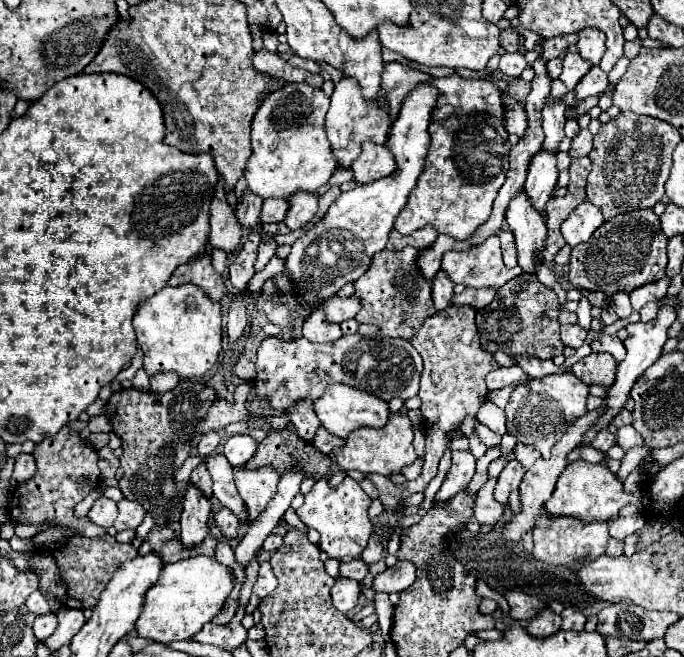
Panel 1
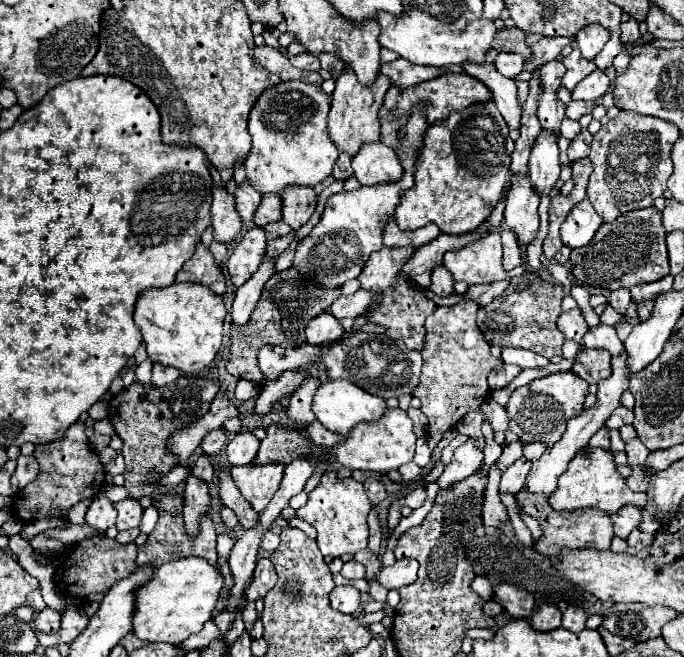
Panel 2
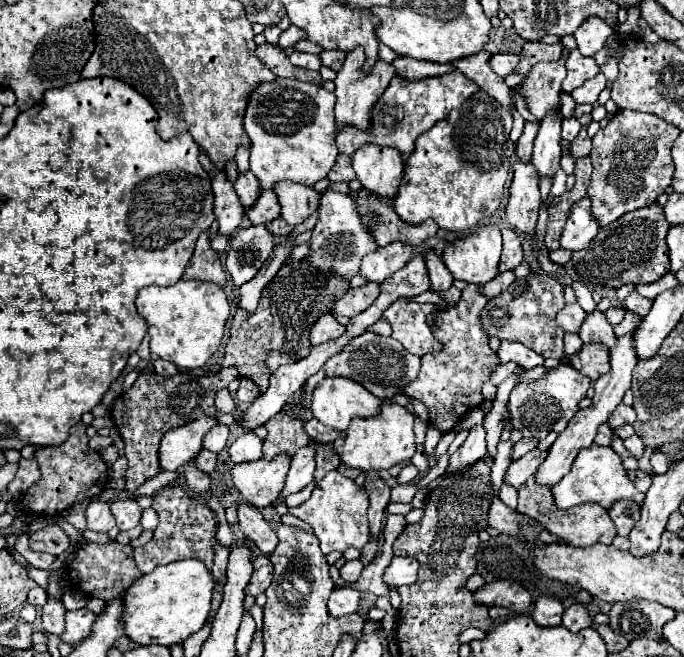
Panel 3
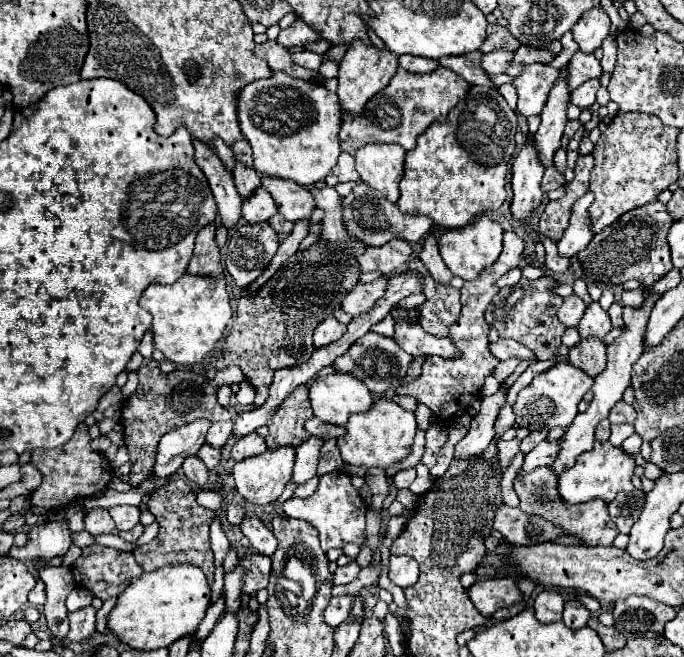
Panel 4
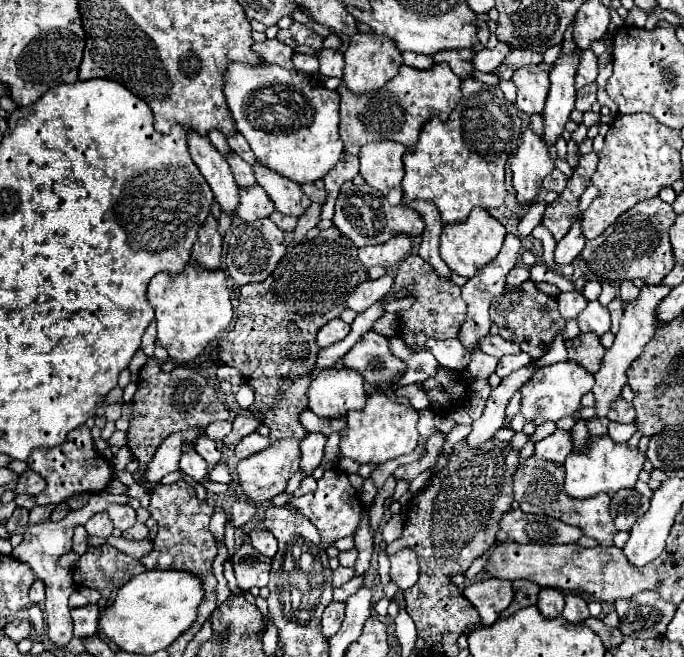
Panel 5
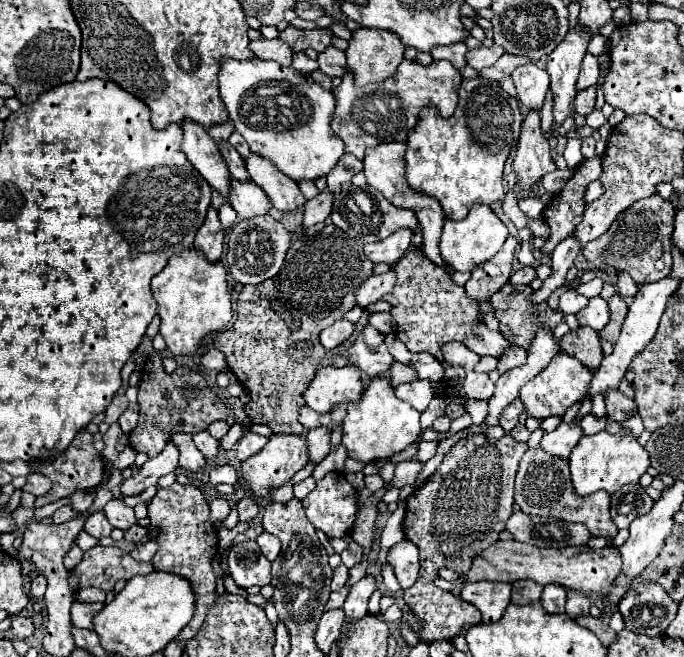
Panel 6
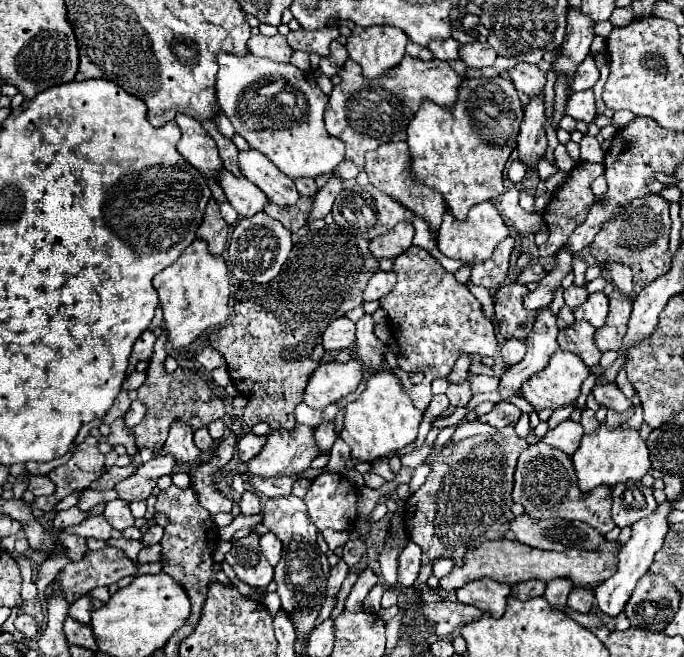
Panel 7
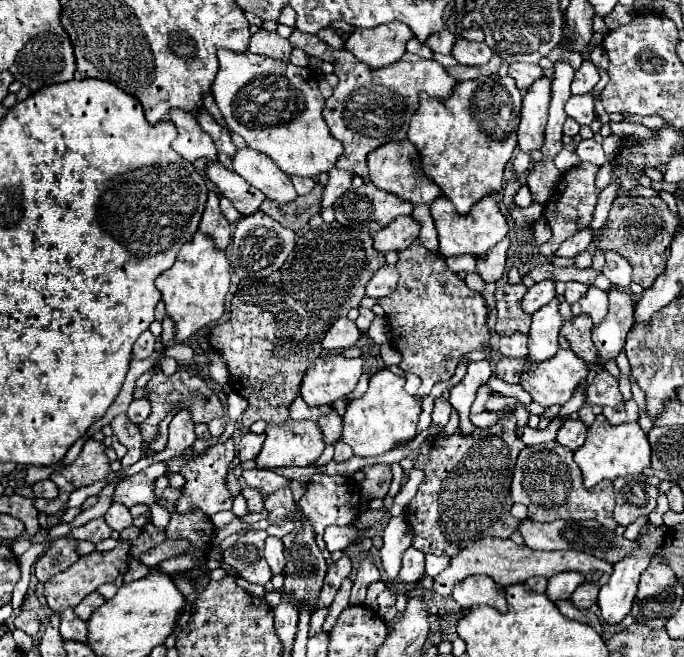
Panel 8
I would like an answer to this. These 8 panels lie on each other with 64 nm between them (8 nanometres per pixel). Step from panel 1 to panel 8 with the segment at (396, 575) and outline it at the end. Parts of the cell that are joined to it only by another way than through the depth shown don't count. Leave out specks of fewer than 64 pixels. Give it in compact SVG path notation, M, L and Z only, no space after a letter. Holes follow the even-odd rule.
M408 548L402 556L398 580L404 584L416 584L422 576L424 576L424 554L416 548Z

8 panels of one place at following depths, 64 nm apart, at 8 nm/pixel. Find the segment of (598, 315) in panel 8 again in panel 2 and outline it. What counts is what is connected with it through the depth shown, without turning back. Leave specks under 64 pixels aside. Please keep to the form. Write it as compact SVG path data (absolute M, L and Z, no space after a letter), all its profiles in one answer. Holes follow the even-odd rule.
M598 324L596 328L590 328L582 338L586 348L606 348L612 356L620 354L624 350L620 338L616 336L616 330L606 324Z

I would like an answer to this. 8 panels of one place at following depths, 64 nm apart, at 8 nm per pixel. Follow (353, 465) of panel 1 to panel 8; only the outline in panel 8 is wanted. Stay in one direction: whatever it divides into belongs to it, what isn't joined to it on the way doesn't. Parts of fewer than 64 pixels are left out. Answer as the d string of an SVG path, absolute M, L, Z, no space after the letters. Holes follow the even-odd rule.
M390 370L376 372L370 378L366 394L346 406L342 442L352 446L356 456L380 456L392 450L398 442L416 436L416 424L422 408L420 402L404 390L404 382L404 376L396 376Z

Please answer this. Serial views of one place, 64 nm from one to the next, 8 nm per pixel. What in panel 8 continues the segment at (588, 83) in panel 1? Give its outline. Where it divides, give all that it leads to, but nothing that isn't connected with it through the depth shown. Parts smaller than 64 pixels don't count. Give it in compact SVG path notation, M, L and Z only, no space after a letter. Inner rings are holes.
M592 94L570 96L570 100L568 100L568 104L566 104L566 114L568 114L570 118L574 118L580 126L590 124L590 122L596 118Z

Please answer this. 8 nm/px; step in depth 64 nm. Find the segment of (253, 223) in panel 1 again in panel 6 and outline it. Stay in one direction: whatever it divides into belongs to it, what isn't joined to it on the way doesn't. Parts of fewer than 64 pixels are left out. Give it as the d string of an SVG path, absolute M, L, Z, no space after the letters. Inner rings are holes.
M220 142L220 144L218 144L218 148L220 148L222 158L224 158L224 160L226 160L226 164L228 164L230 174L232 174L236 180L242 180L242 182L250 180L250 176L248 176L246 168L244 168L244 160L242 160L242 156L232 148L232 144L230 144L230 142Z

